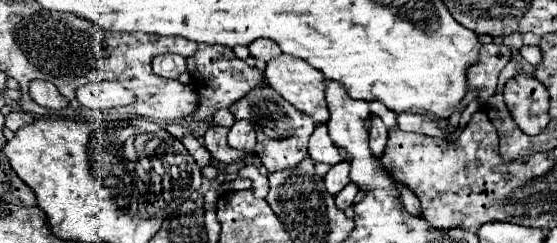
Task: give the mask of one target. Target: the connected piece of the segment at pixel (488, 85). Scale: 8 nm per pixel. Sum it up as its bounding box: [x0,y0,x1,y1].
[468,44,512,102]

